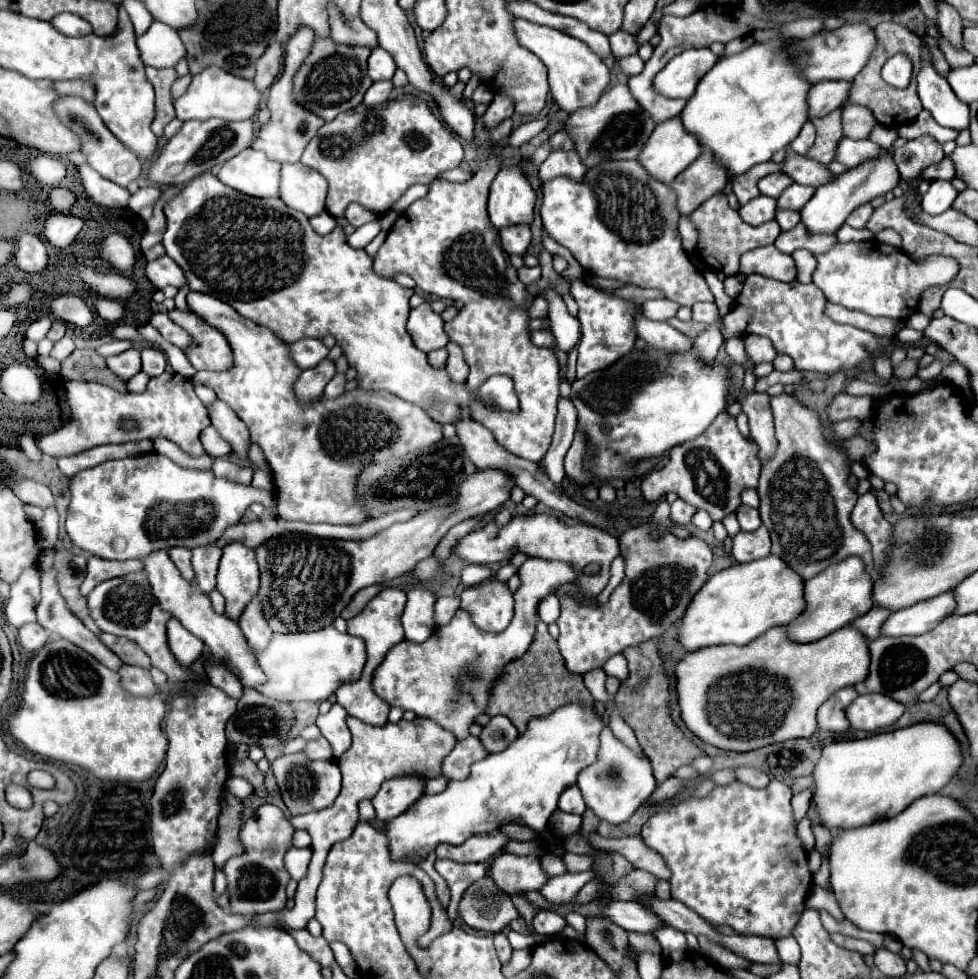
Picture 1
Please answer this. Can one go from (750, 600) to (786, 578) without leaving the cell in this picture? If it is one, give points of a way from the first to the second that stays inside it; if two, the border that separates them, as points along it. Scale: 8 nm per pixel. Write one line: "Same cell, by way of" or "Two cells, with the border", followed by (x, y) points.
Same cell, by way of (751, 601)

